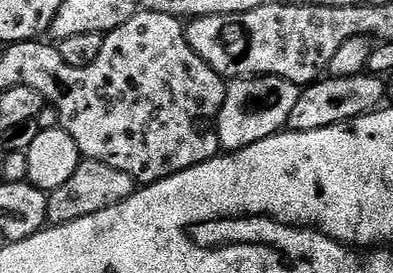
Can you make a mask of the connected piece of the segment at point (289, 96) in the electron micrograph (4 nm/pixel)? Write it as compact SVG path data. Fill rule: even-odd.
M281 77L233 78L226 86L217 129L219 143L225 152L236 152L260 142L263 136L281 132L288 123L301 88Z

